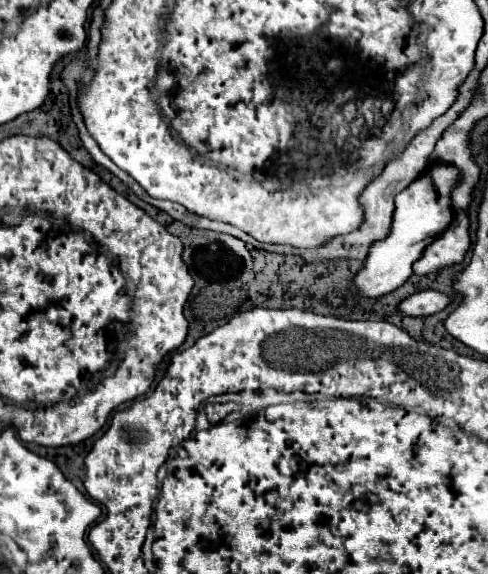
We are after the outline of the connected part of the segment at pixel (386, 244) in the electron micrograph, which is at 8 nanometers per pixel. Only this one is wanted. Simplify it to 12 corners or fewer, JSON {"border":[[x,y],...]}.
{"border":[[438,163],[396,195],[388,239],[354,277],[392,293],[450,225],[460,169]]}

